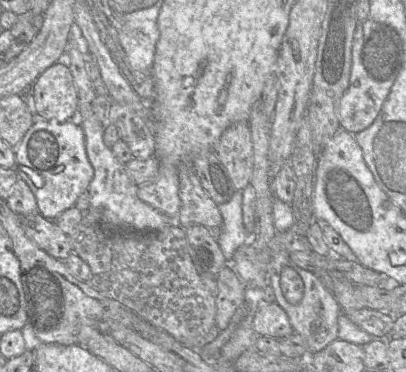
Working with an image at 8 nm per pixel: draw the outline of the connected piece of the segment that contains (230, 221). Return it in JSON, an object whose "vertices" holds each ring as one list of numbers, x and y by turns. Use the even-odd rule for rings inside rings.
{"vertices":[[235,190,230,200,218,205,222,215,222,225,213,231,227,263,232,260,234,252,248,242,242,217,242,190]]}

